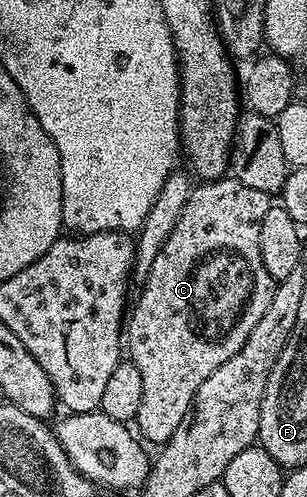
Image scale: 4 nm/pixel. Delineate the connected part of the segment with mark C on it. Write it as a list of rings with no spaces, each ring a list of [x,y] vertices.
[[[220,177],[200,182],[192,190],[189,201],[185,201],[185,209],[181,209],[181,217],[177,217],[177,225],[173,225],[173,233],[169,233],[161,253],[157,253],[157,258],[142,282],[144,283],[143,293],[136,305],[134,302],[130,308],[129,318],[125,323],[125,351],[126,354],[127,351],[131,354],[128,355],[130,362],[135,363],[141,372],[141,409],[137,409],[133,423],[135,427],[139,426],[138,434],[148,444],[162,445],[169,442],[173,433],[177,433],[177,425],[181,425],[185,413],[191,408],[191,400],[195,398],[201,381],[205,381],[205,377],[209,377],[209,373],[213,373],[217,365],[225,365],[229,357],[237,354],[241,345],[245,345],[249,333],[253,333],[253,325],[257,325],[265,309],[269,309],[269,301],[273,301],[277,281],[269,277],[269,269],[265,269],[265,261],[261,261],[261,217],[265,217],[265,213],[271,206],[273,206],[272,200],[265,193],[261,193],[261,189],[249,189],[249,185],[241,185],[241,181],[236,179]]]

